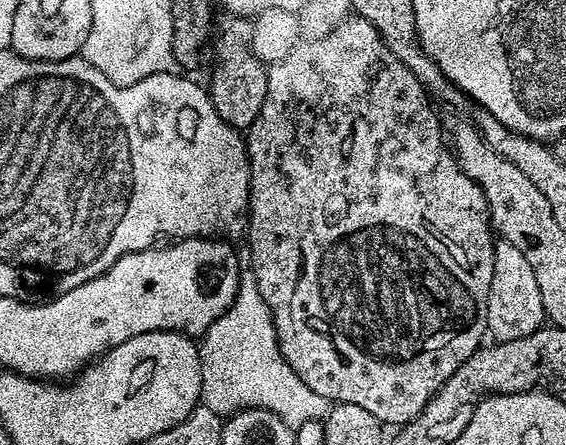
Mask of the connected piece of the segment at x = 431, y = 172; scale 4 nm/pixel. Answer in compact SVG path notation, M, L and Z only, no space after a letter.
M349 16L346 20L342 20L342 24L338 24L338 28L334 28L334 32L330 32L326 36L318 36L318 40L300 41L290 52L290 56L286 56L286 60L278 60L268 66L266 100L262 100L262 112L258 112L254 124L249 126L246 131L248 147L246 239L248 238L248 246L252 249L250 274L256 279L256 287L258 292L262 292L262 300L266 300L266 304L272 309L272 319L276 325L276 339L280 341L282 356L286 360L286 364L290 364L290 368L294 368L294 372L298 372L301 380L309 386L310 395L320 400L329 398L329 403L332 404L337 402L358 404L358 408L366 408L366 412L373 414L385 427L392 426L391 428L402 427L419 416L422 408L426 408L429 400L436 395L438 388L442 388L442 384L446 384L446 380L450 380L450 376L454 376L454 372L458 372L458 368L462 368L462 364L466 364L466 360L470 360L470 356L480 349L488 334L488 297L494 276L494 252L496 251L494 231L488 217L488 201L480 185L470 176L466 176L466 172L462 172L462 168L456 162L456 156L446 141L442 122L440 126L440 118L432 111L428 98L430 99L429 91L417 80L414 72L410 72L410 68L406 68L406 64L402 64L402 60L398 60L398 56L394 56L394 52L390 52L390 48L374 28L374 24L370 24L370 20L359 16Z

